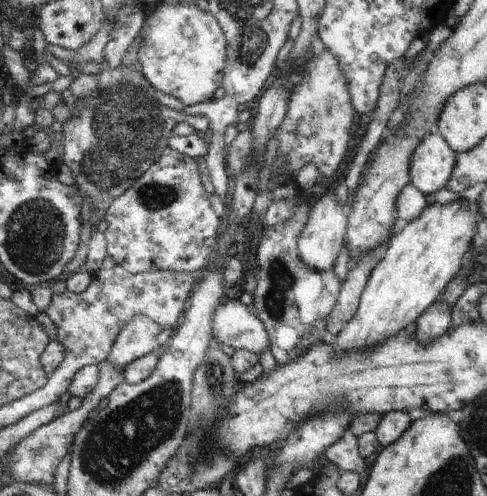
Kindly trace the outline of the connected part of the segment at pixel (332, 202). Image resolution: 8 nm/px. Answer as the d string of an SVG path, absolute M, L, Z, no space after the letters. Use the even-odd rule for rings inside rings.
M335 193L325 194L312 207L311 218L303 230L303 234L299 235L299 254L301 260L309 266L315 268L317 272L331 272L337 264L337 258L343 250L343 244L347 238L347 227L350 221L347 218L346 206L340 204Z

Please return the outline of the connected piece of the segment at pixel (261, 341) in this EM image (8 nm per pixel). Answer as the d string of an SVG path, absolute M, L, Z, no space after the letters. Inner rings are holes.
M238 300L220 305L213 316L213 341L230 351L249 350L257 356L270 350L269 332L263 321Z

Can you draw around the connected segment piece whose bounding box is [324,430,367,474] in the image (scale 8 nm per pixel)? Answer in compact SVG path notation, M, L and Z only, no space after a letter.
M347 430L341 440L337 440L335 444L331 444L325 450L326 458L332 464L337 464L345 471L363 472L367 468L367 462L361 452L359 452L358 437L351 431Z

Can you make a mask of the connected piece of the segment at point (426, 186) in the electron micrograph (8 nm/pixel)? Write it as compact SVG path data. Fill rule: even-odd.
M427 134L411 156L411 182L431 196L448 186L458 154L441 134Z

